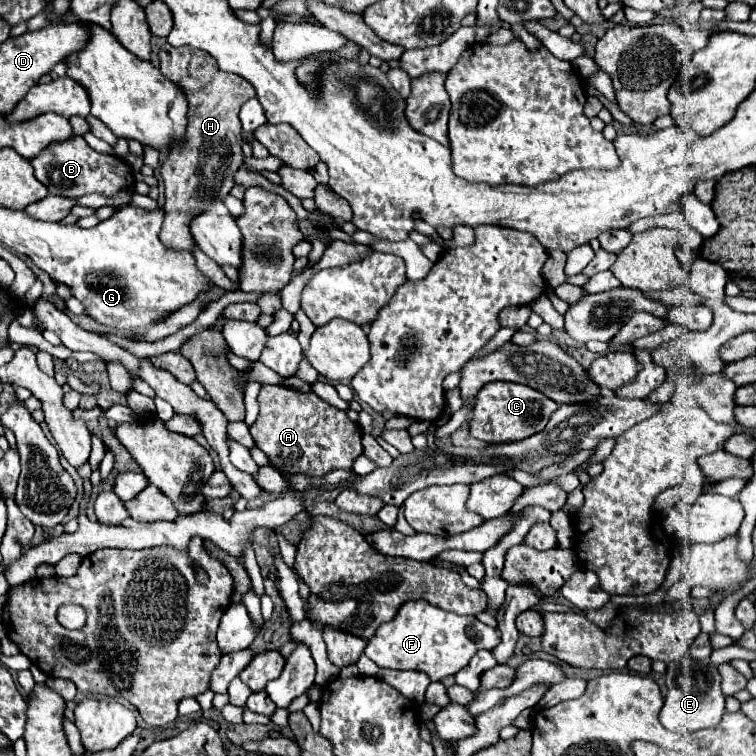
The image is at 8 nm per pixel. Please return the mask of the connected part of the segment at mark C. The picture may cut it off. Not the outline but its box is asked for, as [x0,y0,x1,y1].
[468,381,558,443]

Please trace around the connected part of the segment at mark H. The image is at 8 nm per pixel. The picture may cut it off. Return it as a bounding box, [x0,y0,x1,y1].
[160,45,256,253]

